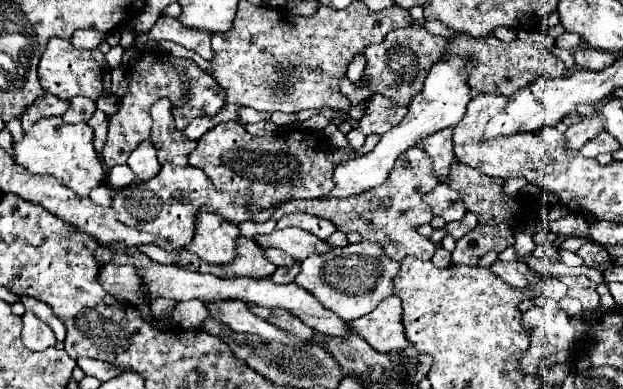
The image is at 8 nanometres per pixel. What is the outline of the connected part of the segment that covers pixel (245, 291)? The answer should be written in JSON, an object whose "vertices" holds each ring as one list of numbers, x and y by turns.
{"vertices":[[113,251,117,265,135,265,145,279,145,287,149,297,165,297,173,301,187,301,187,299,201,299,203,303,215,303,215,301,243,301,245,305,259,305,259,307,269,307,269,309,285,309,293,315,297,315,307,327,323,333,323,335,349,335,347,325,343,323,341,317,337,317,333,311,325,309,309,291,299,287,297,283,289,285,275,285,271,279,251,279,251,277,237,277,237,279,219,279,209,273,195,273,177,265,161,265,151,259,129,259,125,251]]}

